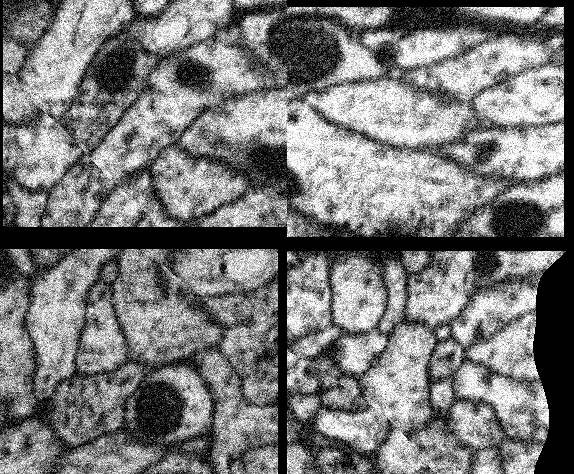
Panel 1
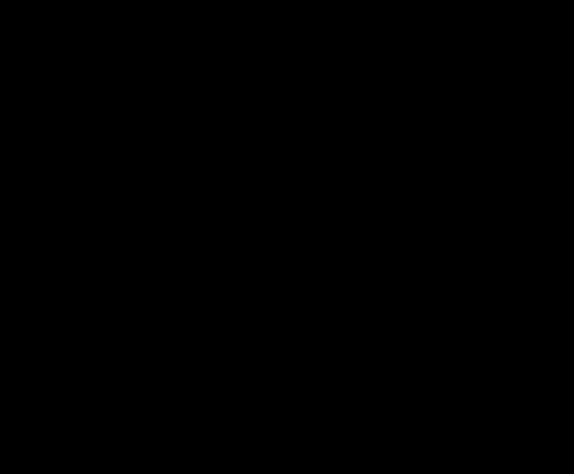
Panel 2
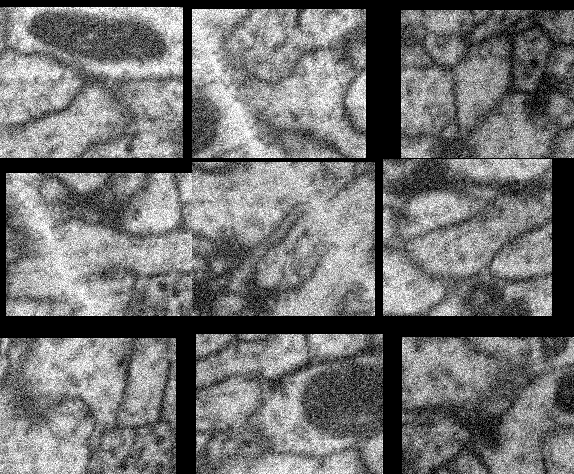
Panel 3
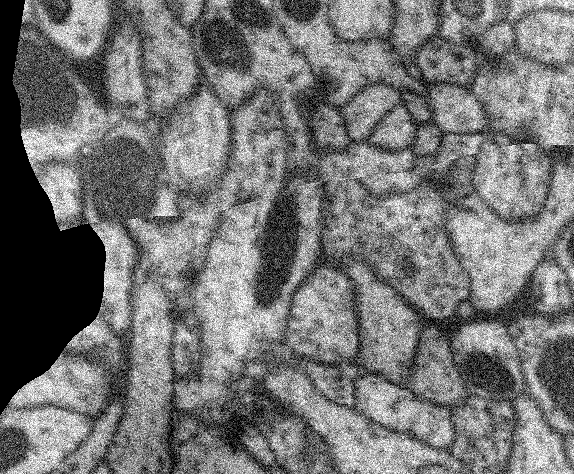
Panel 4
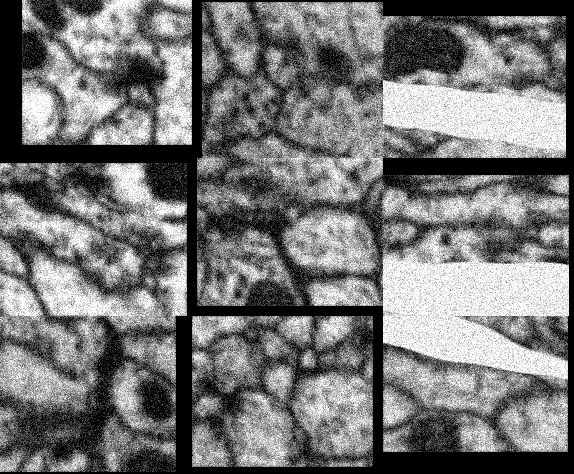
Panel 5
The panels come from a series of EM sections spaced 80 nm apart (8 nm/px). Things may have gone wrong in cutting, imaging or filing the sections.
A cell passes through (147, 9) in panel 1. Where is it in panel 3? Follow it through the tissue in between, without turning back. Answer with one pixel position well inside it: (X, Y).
(287, 351)

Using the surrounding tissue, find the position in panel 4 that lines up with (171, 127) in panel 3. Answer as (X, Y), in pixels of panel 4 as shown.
(378, 183)

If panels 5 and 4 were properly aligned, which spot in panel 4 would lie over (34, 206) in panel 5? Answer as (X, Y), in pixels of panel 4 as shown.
(277, 413)

